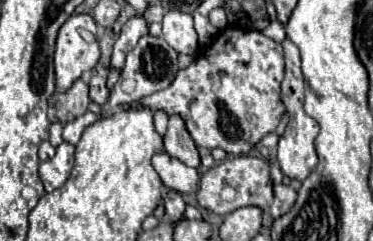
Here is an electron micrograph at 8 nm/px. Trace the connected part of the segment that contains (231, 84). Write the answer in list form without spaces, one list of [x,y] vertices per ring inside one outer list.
[[[227,26],[217,34],[209,48],[205,48],[187,68],[177,72],[177,78],[169,88],[159,90],[139,102],[123,104],[123,108],[145,106],[151,112],[165,110],[167,116],[177,114],[183,118],[185,128],[197,146],[207,146],[209,150],[223,148],[227,154],[245,154],[265,134],[275,132],[281,116],[285,114],[285,106],[279,96],[283,72],[283,48],[275,40],[257,30]]]

